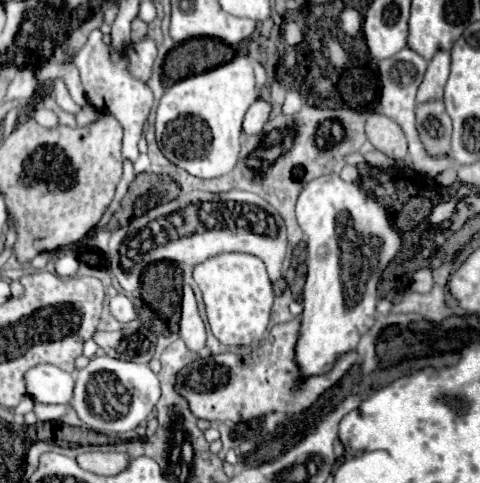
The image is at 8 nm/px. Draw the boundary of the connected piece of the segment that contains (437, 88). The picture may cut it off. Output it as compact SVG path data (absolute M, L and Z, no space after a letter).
M436 52L436 56L432 56L432 60L428 62L424 80L418 88L418 102L426 102L432 98L442 98L442 90L444 84L448 80L448 72L450 72L450 54L448 52Z

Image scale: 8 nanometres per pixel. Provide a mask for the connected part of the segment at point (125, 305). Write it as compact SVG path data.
M116 294L114 298L110 298L110 312L118 322L136 320L136 308L126 294Z

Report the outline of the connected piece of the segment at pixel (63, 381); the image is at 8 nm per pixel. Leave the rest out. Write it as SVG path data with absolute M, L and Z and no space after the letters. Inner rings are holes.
M50 364L36 366L26 374L26 390L36 402L68 404L72 400L74 376Z

